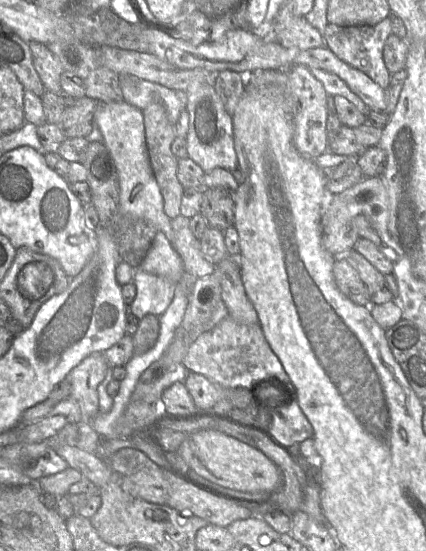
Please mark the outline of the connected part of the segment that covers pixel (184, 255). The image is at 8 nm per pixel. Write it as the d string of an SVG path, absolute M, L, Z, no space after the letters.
M179 215L172 219L171 226L175 233L174 248L183 260L185 272L198 279L211 275L216 265L204 257L200 240L190 228L190 218Z

